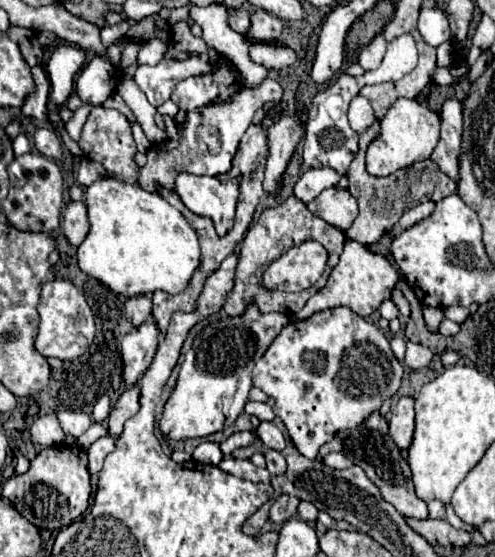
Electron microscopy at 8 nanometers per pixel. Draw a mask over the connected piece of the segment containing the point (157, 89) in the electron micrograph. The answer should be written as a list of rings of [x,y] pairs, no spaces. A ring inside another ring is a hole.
[[[190,54],[186,60],[176,62],[172,58],[162,58],[156,66],[138,66],[134,82],[146,94],[152,106],[160,106],[170,98],[174,84],[186,76],[196,76],[198,72],[210,72],[210,58]]]

